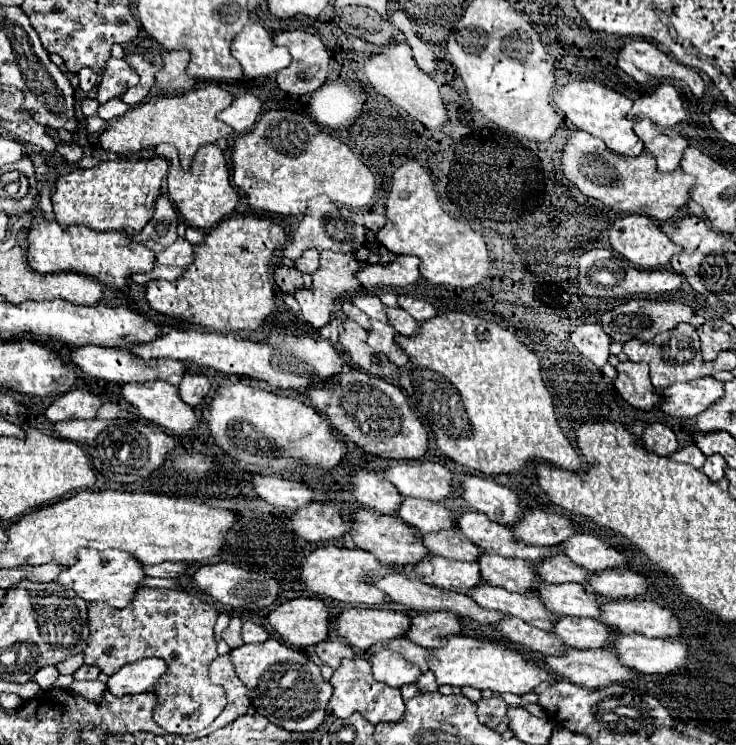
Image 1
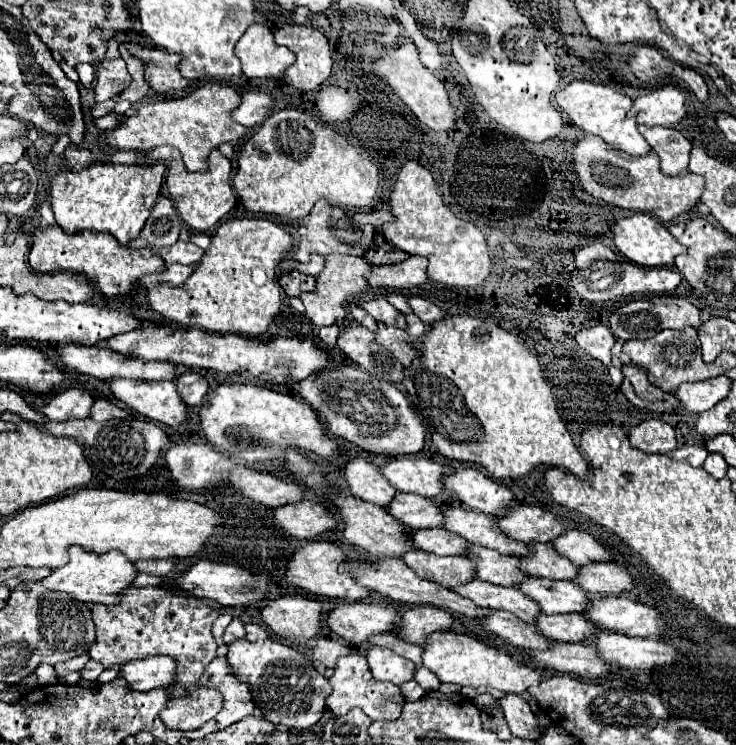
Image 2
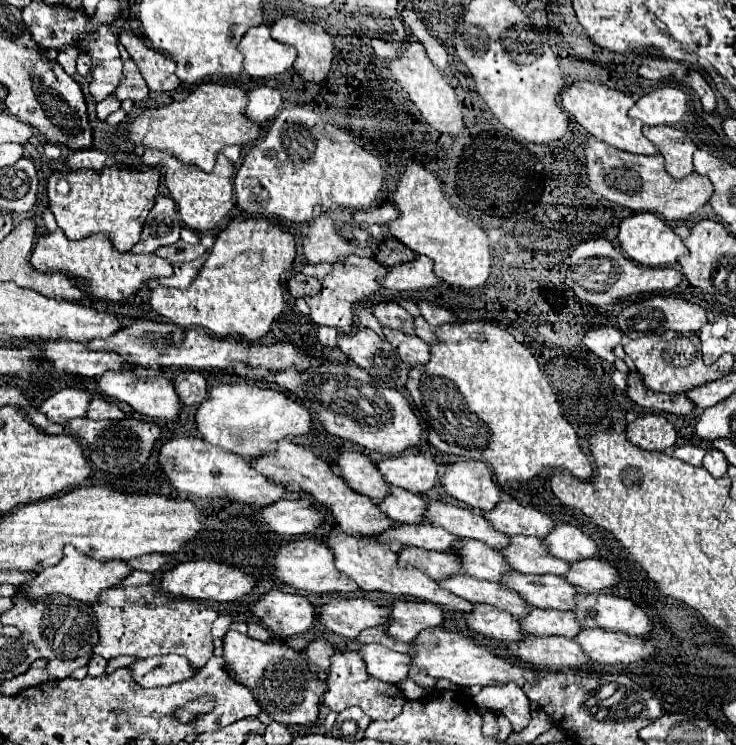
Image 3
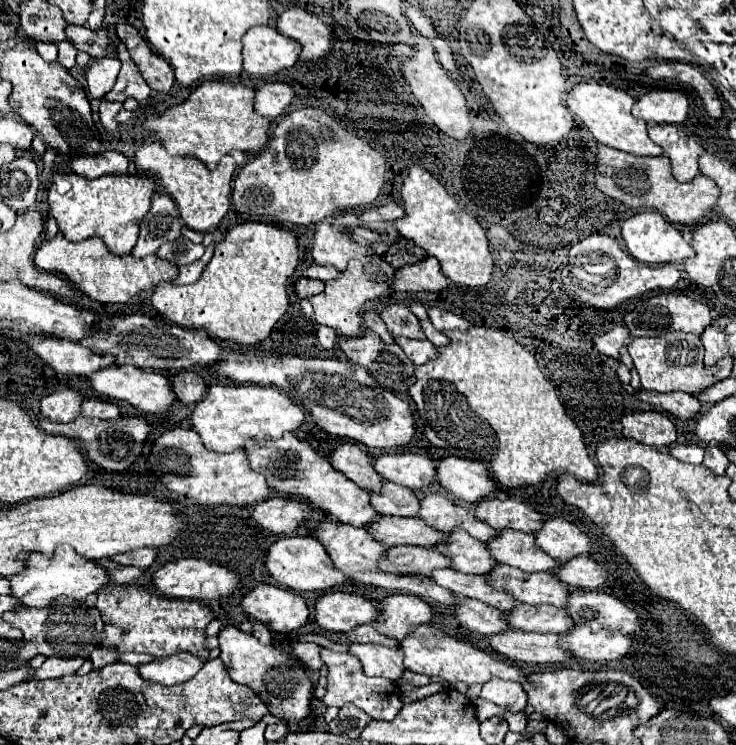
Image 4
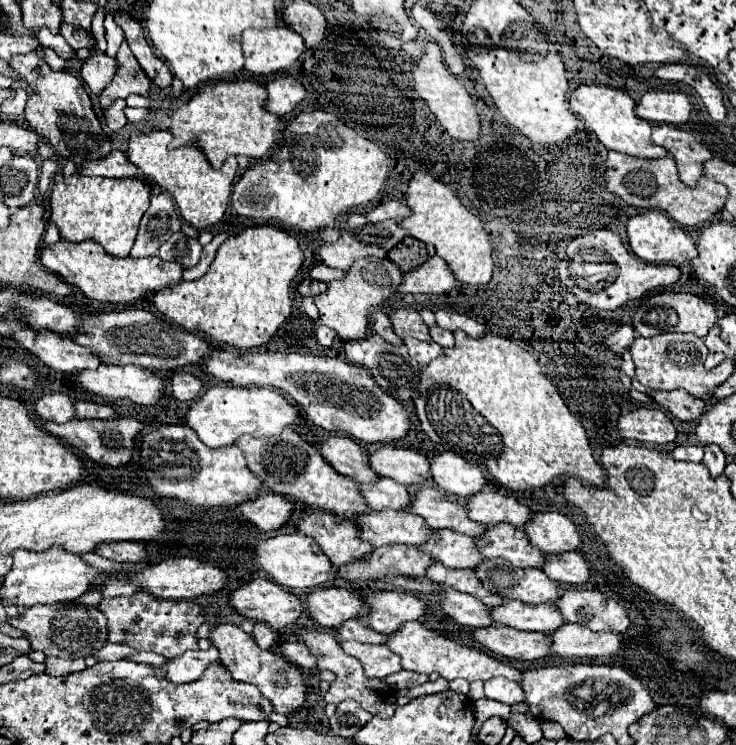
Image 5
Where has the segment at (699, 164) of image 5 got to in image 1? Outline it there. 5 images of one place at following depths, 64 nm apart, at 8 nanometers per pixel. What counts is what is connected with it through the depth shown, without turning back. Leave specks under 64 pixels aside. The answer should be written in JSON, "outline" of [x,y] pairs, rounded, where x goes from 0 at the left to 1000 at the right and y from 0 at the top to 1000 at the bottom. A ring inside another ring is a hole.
{"outline":[[[870,161],[861,166],[864,180],[875,188],[875,196],[894,215],[897,231],[916,231],[924,226],[929,201],[935,199],[932,185],[927,185],[913,172],[897,172],[883,161]]]}

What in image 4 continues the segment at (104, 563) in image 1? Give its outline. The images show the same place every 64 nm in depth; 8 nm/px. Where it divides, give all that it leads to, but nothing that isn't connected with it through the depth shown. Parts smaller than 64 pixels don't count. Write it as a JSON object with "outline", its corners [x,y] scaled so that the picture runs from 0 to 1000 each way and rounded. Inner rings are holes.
{"outline":[[[79,733],[73,738],[71,749],[52,744],[52,741],[27,741],[24,752],[33,757],[33,765],[14,773],[14,800],[19,800],[30,813],[60,816],[82,800],[114,805],[120,797],[130,795],[139,784],[144,784],[149,779],[147,768],[139,760],[106,746],[92,733]]]}

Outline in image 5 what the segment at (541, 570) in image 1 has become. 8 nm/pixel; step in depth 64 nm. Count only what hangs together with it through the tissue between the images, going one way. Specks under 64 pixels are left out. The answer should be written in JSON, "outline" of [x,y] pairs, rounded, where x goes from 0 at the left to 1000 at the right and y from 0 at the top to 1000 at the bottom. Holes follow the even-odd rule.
{"outline":[[[688,701],[663,706],[660,714],[647,722],[647,736],[658,749],[685,746],[704,762],[734,762],[739,757],[739,741],[731,736],[726,741],[712,714]]]}

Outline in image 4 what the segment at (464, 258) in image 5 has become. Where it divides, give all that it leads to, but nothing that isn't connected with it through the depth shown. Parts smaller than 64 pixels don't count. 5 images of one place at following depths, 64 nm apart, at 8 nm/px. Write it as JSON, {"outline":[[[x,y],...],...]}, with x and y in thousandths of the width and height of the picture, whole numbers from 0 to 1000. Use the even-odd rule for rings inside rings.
{"outline":[[[560,223],[554,239],[546,247],[546,271],[552,290],[538,295],[538,309],[557,319],[563,328],[576,333],[584,344],[598,349],[601,365],[625,384],[660,384],[671,360],[671,349],[663,333],[658,306],[647,293],[625,282],[617,263],[592,242],[584,231],[571,223]]]}

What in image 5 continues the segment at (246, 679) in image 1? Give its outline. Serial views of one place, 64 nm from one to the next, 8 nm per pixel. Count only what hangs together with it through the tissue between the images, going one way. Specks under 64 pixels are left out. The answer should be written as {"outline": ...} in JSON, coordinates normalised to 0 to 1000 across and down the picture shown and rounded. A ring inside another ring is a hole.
{"outline":[[[318,838],[291,840],[285,848],[285,862],[299,872],[299,889],[302,889],[302,894],[307,894],[313,899],[315,910],[345,918],[356,929],[356,934],[370,940],[372,953],[378,958],[394,961],[405,948],[410,948],[410,942],[416,937],[416,918],[410,913],[408,899],[399,891],[394,891],[391,886],[386,886],[383,881],[378,881],[375,875],[353,872],[348,867],[345,856],[340,851],[334,851],[326,840],[318,840]]]}

